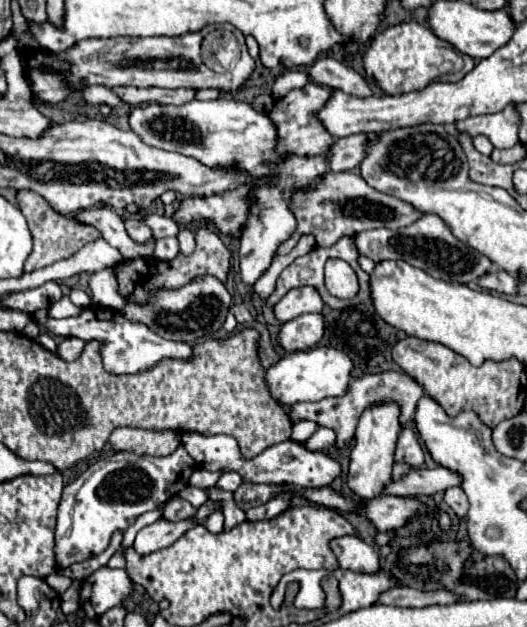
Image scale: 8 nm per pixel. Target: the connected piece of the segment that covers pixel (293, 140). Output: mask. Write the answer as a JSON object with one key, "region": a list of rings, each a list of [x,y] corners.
{"region":[[[309,82],[301,90],[291,90],[285,98],[275,102],[269,116],[279,132],[279,152],[301,154],[301,156],[317,156],[329,152],[331,144],[335,142],[335,136],[331,136],[315,116],[315,112],[319,112],[319,108],[323,108],[323,104],[327,104],[329,98],[331,92],[325,86]]]}

